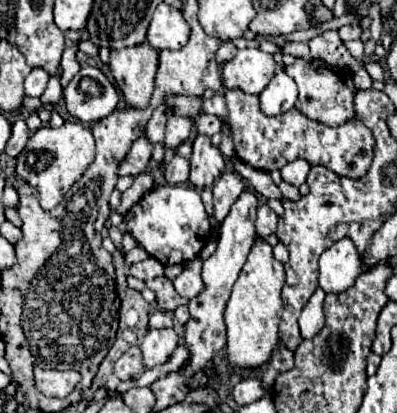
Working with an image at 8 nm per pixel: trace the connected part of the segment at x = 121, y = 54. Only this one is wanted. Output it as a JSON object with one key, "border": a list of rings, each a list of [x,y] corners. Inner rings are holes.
{"border":[[[147,42],[131,48],[111,50],[109,68],[125,96],[125,102],[137,110],[143,110],[153,92],[157,50],[153,50]]]}

